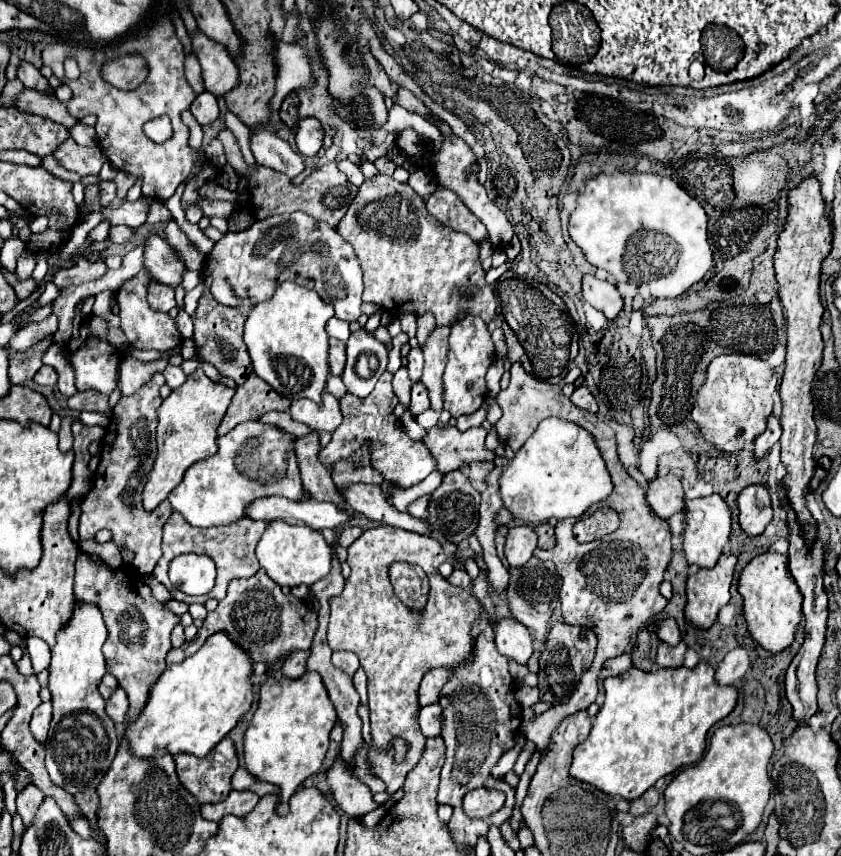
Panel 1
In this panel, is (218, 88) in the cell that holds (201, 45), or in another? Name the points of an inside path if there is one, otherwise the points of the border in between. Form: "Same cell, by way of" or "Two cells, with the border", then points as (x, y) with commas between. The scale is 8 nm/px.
Same cell, by way of (226, 64)

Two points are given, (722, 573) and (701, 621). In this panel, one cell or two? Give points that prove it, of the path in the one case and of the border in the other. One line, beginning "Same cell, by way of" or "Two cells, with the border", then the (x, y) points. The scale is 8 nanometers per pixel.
Same cell, by way of (701, 618)

